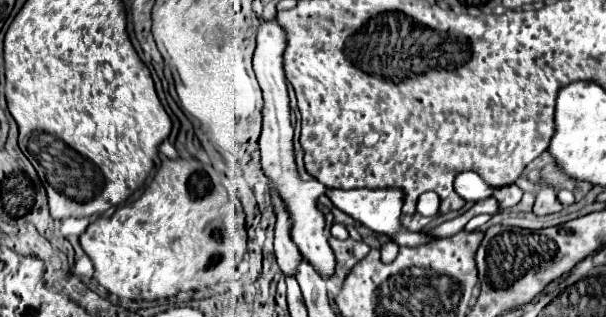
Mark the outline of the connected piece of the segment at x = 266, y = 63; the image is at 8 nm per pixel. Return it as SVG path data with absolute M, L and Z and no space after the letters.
M262 21L258 31L258 47L254 53L254 71L258 77L258 83L264 93L264 125L260 135L260 151L262 151L262 169L266 177L274 183L278 195L284 201L284 207L290 215L290 239L298 247L300 255L306 257L310 265L320 275L332 275L336 269L336 257L328 245L328 237L324 233L324 215L316 207L316 199L326 191L326 187L318 181L302 181L300 173L296 169L294 159L294 143L292 143L292 125L290 125L290 107L288 107L288 89L286 89L286 77L282 69L282 51L284 51L284 39L286 33L282 27L272 21Z

